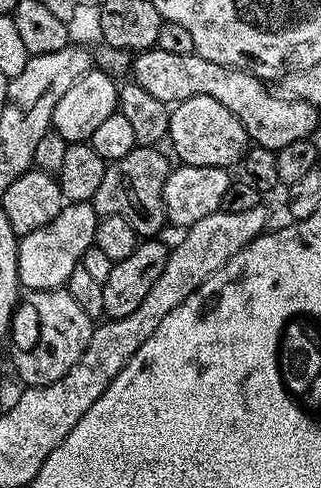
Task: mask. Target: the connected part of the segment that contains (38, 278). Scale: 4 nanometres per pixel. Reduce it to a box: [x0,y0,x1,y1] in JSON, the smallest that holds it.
[18,203,99,292]

